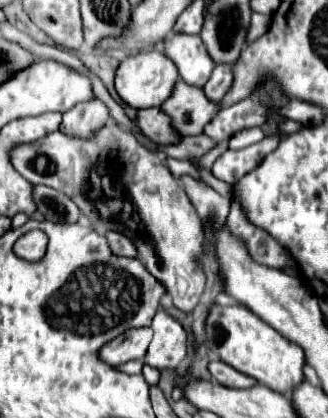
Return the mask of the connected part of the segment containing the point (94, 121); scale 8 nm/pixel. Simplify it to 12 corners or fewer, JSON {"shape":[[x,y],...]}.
{"shape":[[99,98],[63,114],[61,132],[89,138],[109,108]]}

